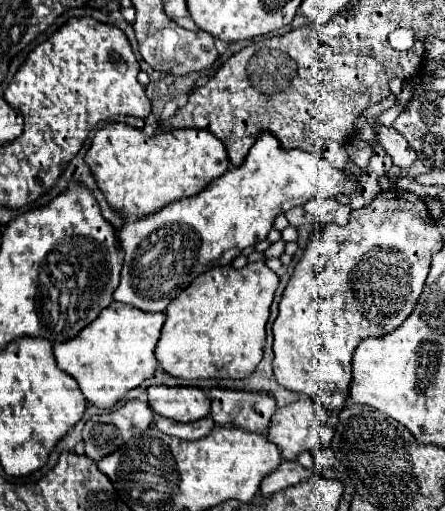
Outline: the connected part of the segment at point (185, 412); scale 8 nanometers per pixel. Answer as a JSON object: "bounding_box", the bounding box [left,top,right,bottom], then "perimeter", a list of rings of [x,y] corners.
{"bounding_box":[147,386,209,422],"perimeter":[[[149,386],[147,402],[155,414],[175,418],[177,422],[193,422],[209,416],[209,398],[197,386]]]}

